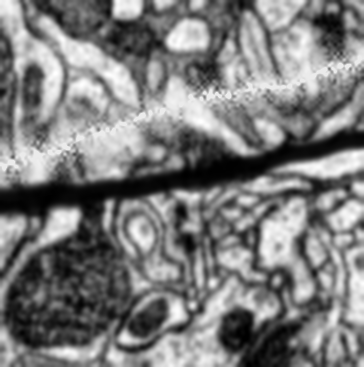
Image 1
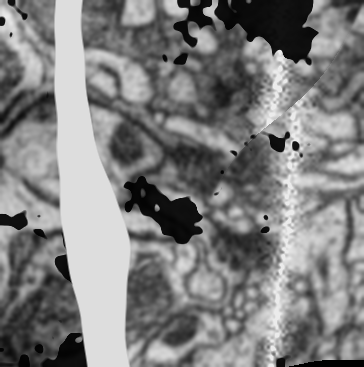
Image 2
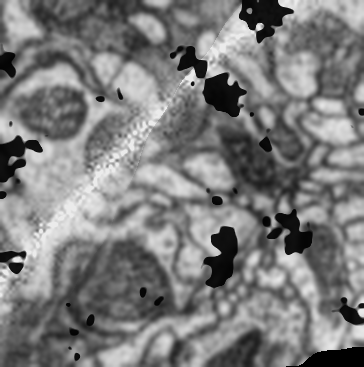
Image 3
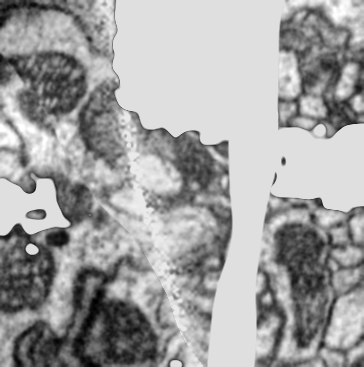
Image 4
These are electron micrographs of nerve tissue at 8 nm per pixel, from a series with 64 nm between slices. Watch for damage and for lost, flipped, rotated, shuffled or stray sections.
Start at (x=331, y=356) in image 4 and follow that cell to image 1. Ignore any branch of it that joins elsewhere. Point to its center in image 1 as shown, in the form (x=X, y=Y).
(x=336, y=352)

